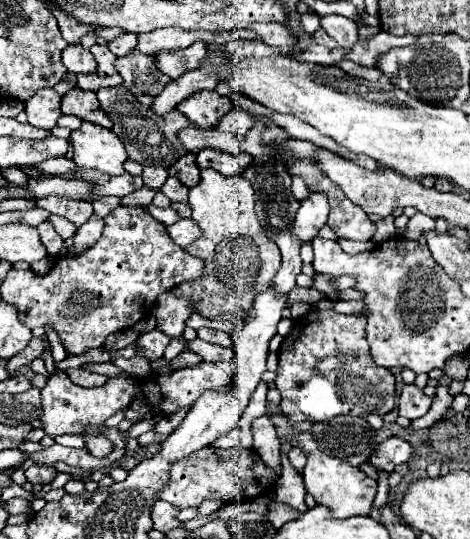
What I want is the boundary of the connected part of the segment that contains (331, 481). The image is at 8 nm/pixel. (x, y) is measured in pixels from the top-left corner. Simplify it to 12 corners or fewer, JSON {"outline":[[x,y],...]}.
{"outline":[[270,415],[306,453],[304,487],[332,519],[368,515],[376,481]]}

